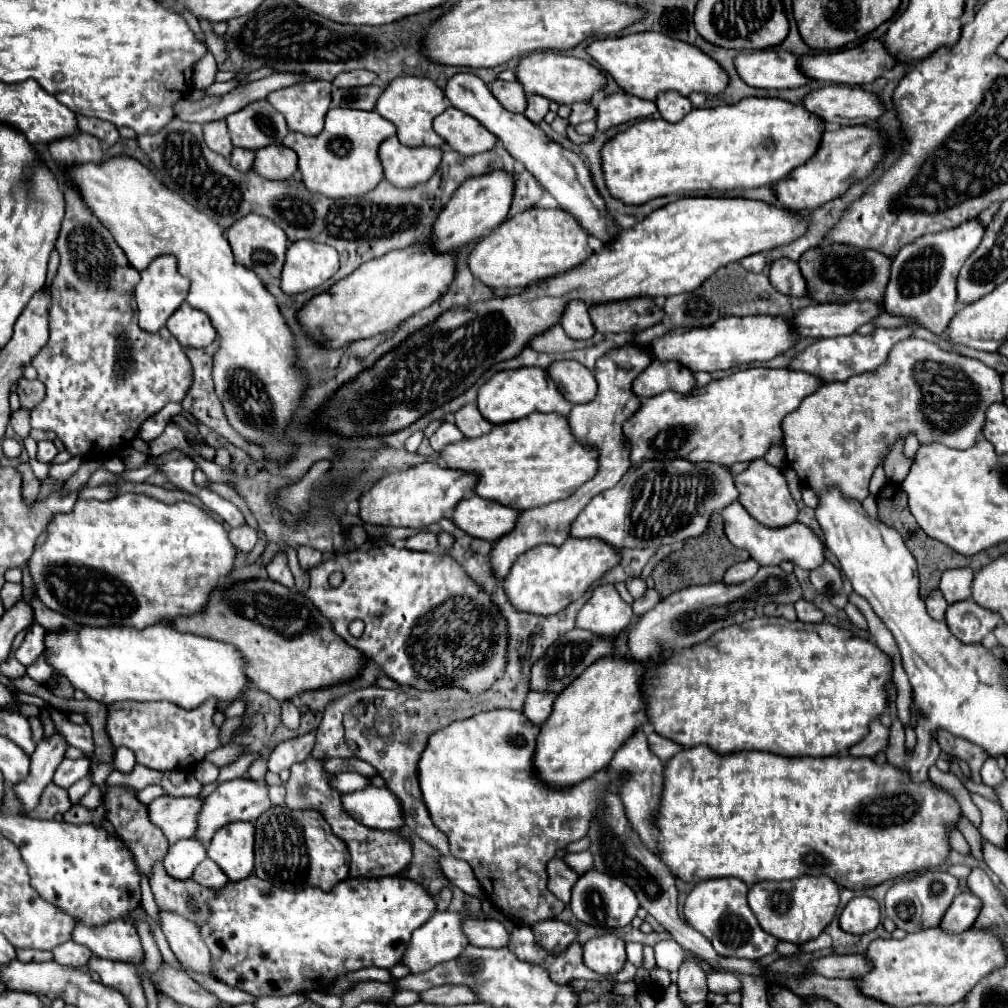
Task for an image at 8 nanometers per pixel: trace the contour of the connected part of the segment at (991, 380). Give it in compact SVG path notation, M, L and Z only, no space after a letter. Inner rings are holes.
M910 337L896 343L888 355L888 361L874 373L862 373L850 377L848 381L826 383L812 397L806 397L796 411L788 413L782 421L786 435L786 457L800 481L816 495L836 487L844 499L864 501L868 497L868 481L874 469L884 463L898 439L906 439L910 433L914 433L920 445L942 443L952 449L968 449L978 441L984 429L986 409L992 403L1002 401L1002 377L996 369L978 359L944 351L936 343Z

